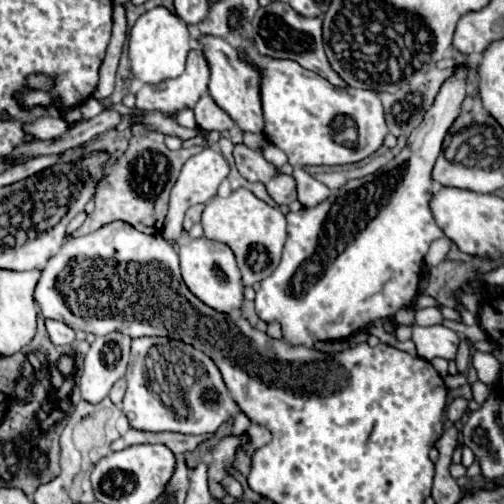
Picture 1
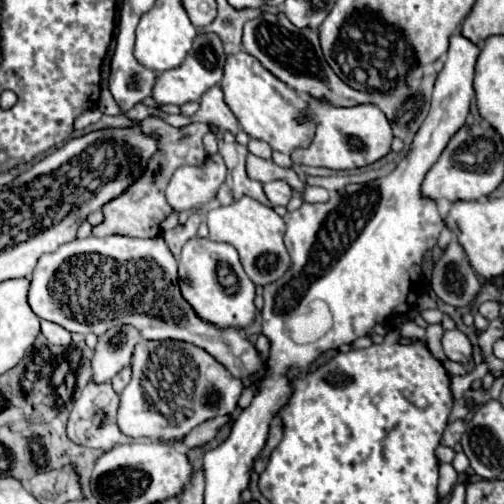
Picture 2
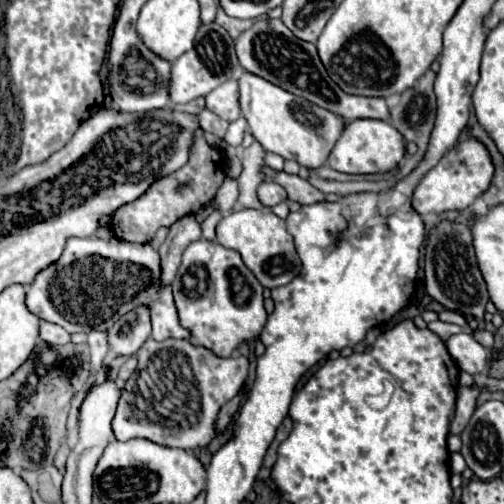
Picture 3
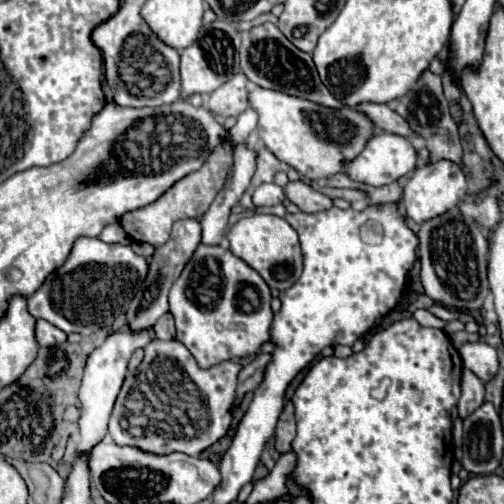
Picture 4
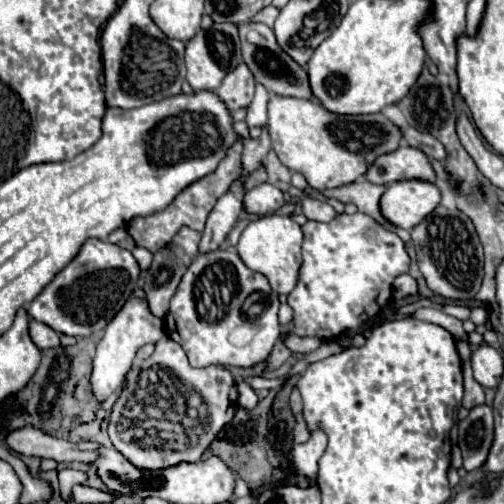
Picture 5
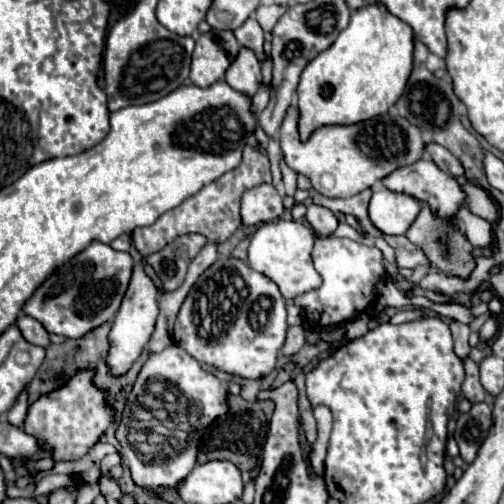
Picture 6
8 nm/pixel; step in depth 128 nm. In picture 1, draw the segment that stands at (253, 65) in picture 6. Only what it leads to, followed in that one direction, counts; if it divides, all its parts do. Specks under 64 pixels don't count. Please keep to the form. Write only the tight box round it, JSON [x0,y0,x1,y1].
[194,94,234,130]

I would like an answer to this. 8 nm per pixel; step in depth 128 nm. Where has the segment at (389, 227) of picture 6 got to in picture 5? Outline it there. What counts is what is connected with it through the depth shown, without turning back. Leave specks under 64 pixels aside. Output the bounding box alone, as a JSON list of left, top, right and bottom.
[380,180,440,230]

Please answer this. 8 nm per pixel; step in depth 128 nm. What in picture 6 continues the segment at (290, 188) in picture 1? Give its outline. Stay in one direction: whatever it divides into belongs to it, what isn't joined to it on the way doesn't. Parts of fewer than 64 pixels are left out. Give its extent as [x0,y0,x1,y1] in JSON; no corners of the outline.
[240,184,284,226]

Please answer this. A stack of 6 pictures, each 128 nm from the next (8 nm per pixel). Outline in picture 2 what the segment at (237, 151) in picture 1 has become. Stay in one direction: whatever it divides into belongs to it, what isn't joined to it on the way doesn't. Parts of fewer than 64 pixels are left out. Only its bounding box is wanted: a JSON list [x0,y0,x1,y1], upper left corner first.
[246,154,306,194]

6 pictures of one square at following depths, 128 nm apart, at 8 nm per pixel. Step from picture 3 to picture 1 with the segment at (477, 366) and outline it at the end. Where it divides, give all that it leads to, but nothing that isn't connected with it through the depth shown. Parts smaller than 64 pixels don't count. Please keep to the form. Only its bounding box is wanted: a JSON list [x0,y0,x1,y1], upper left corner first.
[412,324,460,360]

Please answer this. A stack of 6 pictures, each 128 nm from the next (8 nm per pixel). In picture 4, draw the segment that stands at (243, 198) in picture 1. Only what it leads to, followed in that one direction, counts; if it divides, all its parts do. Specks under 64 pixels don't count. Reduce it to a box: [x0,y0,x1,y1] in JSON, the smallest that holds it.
[226,214,302,290]

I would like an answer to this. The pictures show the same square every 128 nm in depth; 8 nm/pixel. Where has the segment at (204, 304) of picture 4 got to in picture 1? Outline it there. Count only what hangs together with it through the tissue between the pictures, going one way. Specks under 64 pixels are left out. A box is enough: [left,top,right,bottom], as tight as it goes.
[178,238,244,314]

